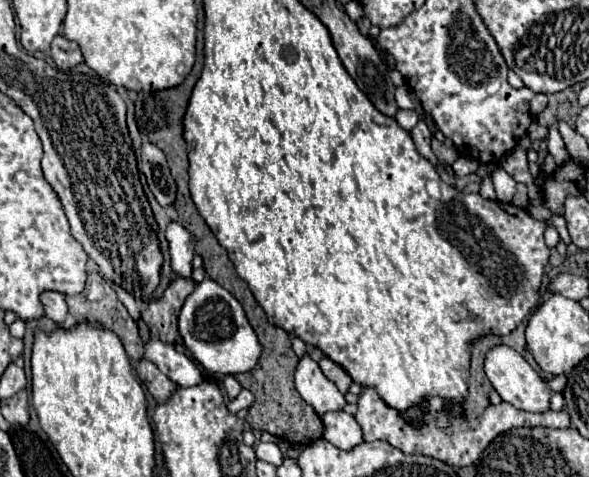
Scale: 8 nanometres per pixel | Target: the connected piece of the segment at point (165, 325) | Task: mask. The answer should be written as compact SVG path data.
M176 277L174 283L166 289L164 297L148 305L148 309L142 313L142 321L150 327L152 337L158 337L170 345L182 341L178 333L178 309L182 309L182 301L186 301L192 289L192 279Z

